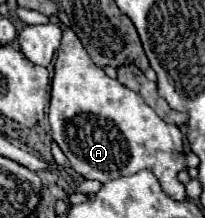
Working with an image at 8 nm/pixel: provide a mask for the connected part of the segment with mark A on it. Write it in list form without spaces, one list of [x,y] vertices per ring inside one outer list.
[[[50,17],[50,21],[60,25],[62,43],[58,47],[58,57],[54,65],[52,99],[50,99],[48,117],[50,117],[52,139],[60,145],[72,169],[80,173],[84,179],[96,179],[100,183],[106,183],[110,179],[118,179],[124,175],[134,175],[142,169],[148,169],[156,175],[164,193],[170,199],[186,201],[188,199],[186,189],[176,177],[186,167],[183,134],[180,133],[180,129],[176,125],[164,123],[156,115],[156,111],[148,103],[144,103],[144,99],[138,93],[124,87],[118,79],[110,79],[100,67],[96,67],[70,25],[64,25],[58,17]]]

